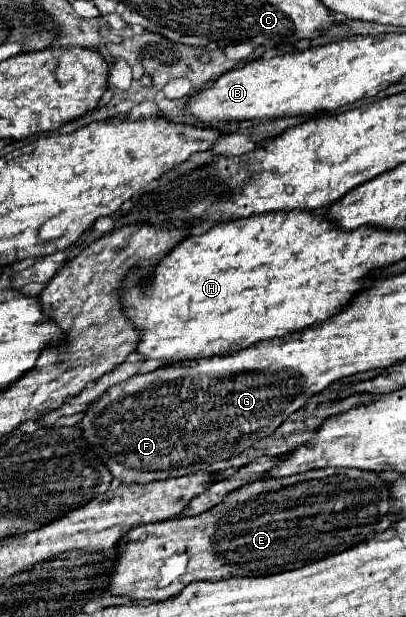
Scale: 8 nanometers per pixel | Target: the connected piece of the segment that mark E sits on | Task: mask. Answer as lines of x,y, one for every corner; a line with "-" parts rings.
317,469
281,479
259,479
231,491
219,505
211,507
211,511
189,519
167,519
145,525
147,529
139,527
137,531
129,531
129,535
115,547
119,555
105,591
115,597
137,601
163,601
179,595
183,587
193,581
221,581
291,571
327,559
329,555
341,553
363,541
373,531
373,525
389,513
389,499
387,483
381,481
377,473
359,469

